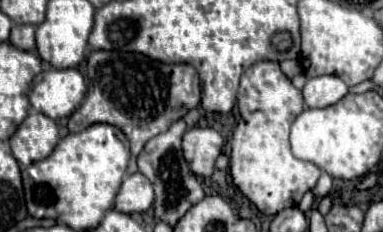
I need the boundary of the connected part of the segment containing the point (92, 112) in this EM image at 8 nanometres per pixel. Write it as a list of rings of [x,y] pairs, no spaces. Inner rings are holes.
[[[93,51],[87,57],[87,95],[79,109],[69,117],[69,131],[77,133],[93,123],[107,123],[125,133],[131,143],[131,159],[127,173],[137,173],[137,155],[143,145],[169,129],[171,123],[183,119],[201,99],[199,77],[193,65],[167,65],[139,53]]]

